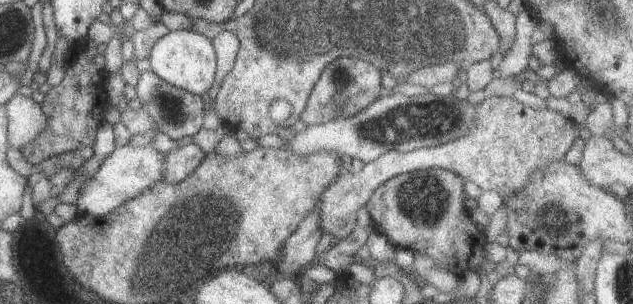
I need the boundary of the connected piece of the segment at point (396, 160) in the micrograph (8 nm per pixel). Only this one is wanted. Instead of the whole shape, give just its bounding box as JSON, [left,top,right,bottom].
[314,96,580,241]

